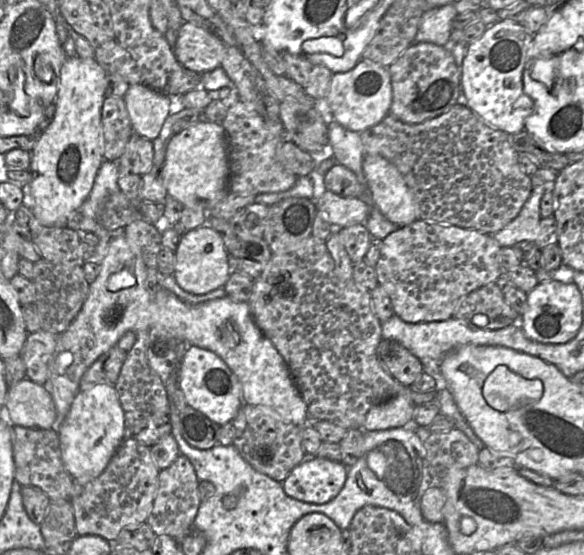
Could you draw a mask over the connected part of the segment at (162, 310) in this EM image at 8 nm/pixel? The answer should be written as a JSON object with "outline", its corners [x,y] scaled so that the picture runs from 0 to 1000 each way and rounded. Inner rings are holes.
{"outline":[[[214,425],[190,429],[185,456],[173,470],[171,488],[164,503],[154,510],[140,555],[98,611],[96,629],[84,658],[84,679],[75,692],[87,710],[98,751],[94,769],[99,771],[118,741],[122,726],[137,701],[137,685],[149,663],[176,636],[199,623],[202,613],[217,596],[279,591],[295,605],[327,622],[356,629],[370,636],[406,677],[414,694],[416,726],[449,732],[476,746],[485,757],[509,768],[527,764],[526,730],[519,721],[493,658],[474,632],[467,618],[442,591],[430,568],[423,544],[402,542],[392,533],[324,548],[308,541],[296,526],[272,510],[260,512],[252,499],[252,483],[241,458],[229,456]]]}

